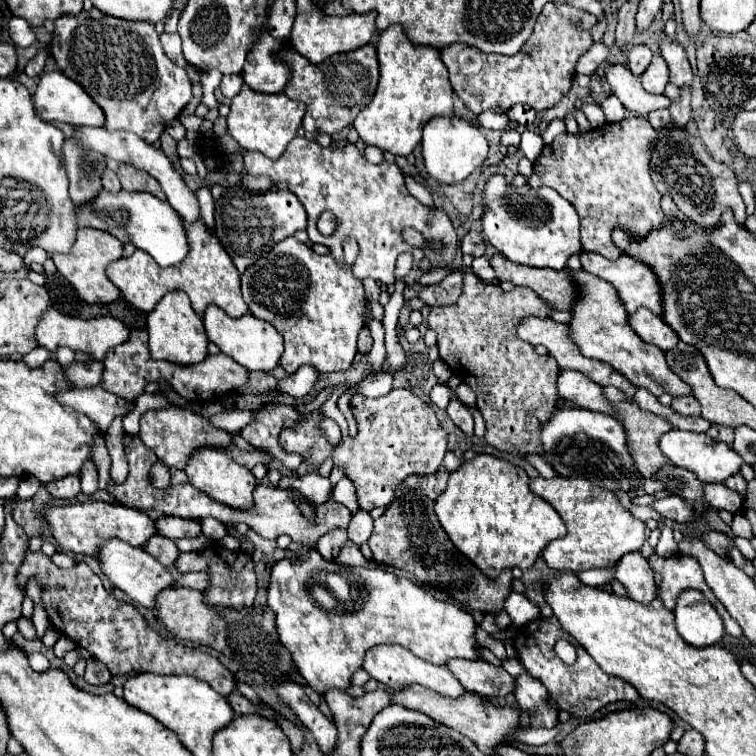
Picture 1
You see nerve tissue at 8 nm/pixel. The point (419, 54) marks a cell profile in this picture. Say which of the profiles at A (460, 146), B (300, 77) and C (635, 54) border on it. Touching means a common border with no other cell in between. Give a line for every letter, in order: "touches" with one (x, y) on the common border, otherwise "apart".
A: touches (430, 120)
B: touches (376, 85)
C: apart

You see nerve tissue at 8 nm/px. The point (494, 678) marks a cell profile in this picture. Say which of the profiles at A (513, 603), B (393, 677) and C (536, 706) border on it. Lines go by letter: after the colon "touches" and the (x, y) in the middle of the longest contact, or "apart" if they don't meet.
A: apart
B: touches (456, 678)
C: touches (513, 686)

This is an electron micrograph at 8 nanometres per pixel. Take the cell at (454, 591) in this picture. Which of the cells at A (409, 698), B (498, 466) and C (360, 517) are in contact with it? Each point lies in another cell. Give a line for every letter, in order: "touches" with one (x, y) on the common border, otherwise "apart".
A: apart
B: touches (454, 544)
C: touches (371, 532)

